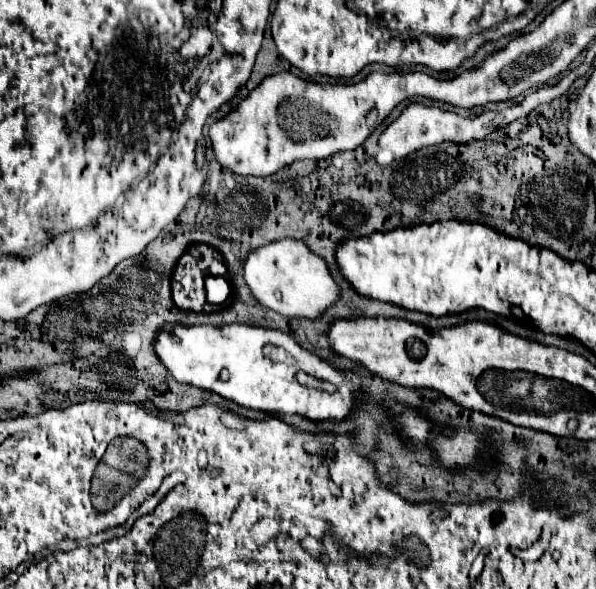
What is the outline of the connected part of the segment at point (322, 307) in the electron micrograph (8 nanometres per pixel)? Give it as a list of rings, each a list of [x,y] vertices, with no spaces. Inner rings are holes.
[[[283,238],[275,240],[245,260],[245,280],[253,296],[267,308],[285,318],[321,318],[333,304],[339,302],[341,290],[333,280],[323,256],[311,252],[301,240]]]

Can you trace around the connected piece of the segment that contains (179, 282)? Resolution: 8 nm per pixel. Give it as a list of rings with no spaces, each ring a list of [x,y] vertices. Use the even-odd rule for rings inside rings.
[[[195,244],[181,256],[175,266],[171,292],[181,310],[187,312],[219,312],[227,304],[209,304],[205,292],[207,276],[227,276],[223,254],[207,244]]]

